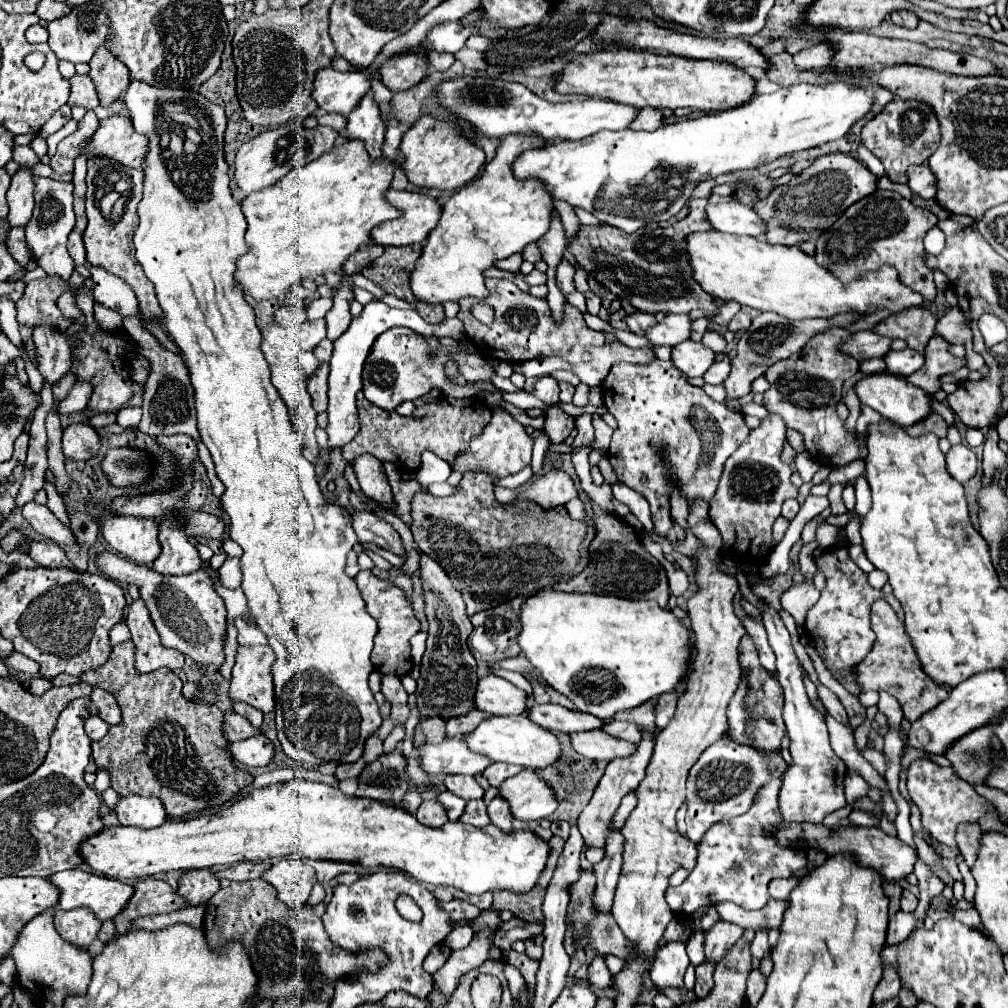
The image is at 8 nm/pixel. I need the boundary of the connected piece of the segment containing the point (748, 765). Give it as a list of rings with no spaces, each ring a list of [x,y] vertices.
[[[727,738],[711,744],[689,772],[687,836],[693,842],[699,842],[703,832],[711,824],[741,816],[743,812],[747,812],[751,808],[751,804],[755,804],[755,796],[759,794],[759,788],[763,788],[763,784],[767,784],[767,780],[771,780],[771,772],[773,772],[773,764],[771,764],[771,760],[767,760],[765,752],[735,744]]]

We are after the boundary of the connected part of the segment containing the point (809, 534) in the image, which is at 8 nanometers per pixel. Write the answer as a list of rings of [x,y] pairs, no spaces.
[[[818,515],[804,526],[801,534],[804,543],[810,543],[816,539],[816,529],[823,522],[822,517]]]

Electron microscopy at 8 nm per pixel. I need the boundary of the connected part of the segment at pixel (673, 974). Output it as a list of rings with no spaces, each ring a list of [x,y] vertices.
[[[683,942],[663,944],[655,954],[655,962],[649,976],[653,984],[661,990],[683,988],[683,974],[687,966],[689,966],[689,958]]]

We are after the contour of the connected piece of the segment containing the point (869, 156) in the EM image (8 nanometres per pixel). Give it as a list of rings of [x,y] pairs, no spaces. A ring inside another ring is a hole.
[[[859,146],[857,148],[857,154],[859,154],[859,158],[861,158],[861,162],[875,174],[875,176],[881,176],[881,174],[885,174],[885,168],[883,168],[883,164],[873,156],[873,152],[869,152],[869,148],[863,148],[863,146]]]

